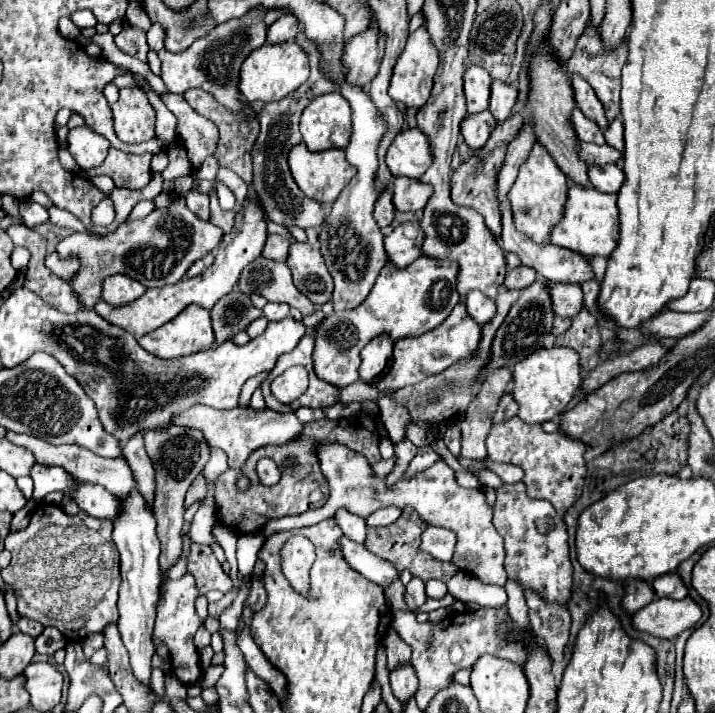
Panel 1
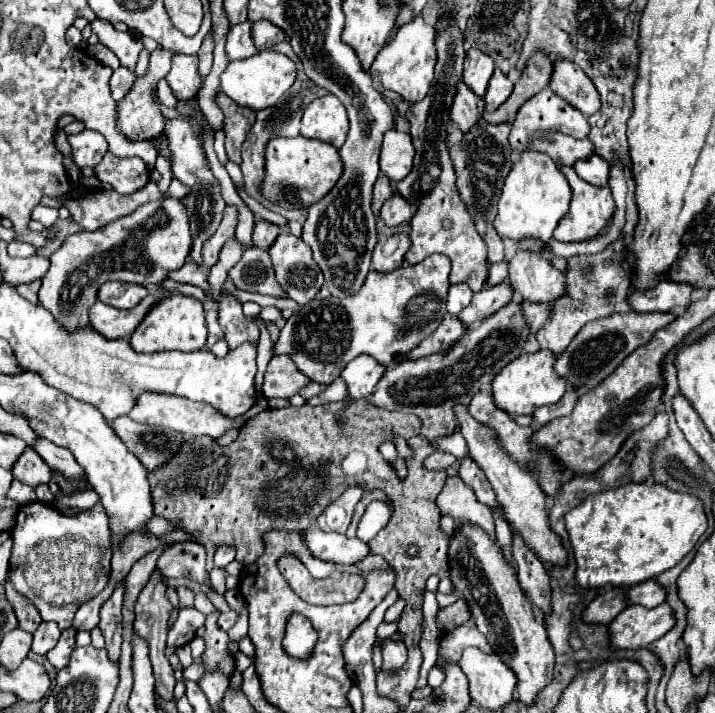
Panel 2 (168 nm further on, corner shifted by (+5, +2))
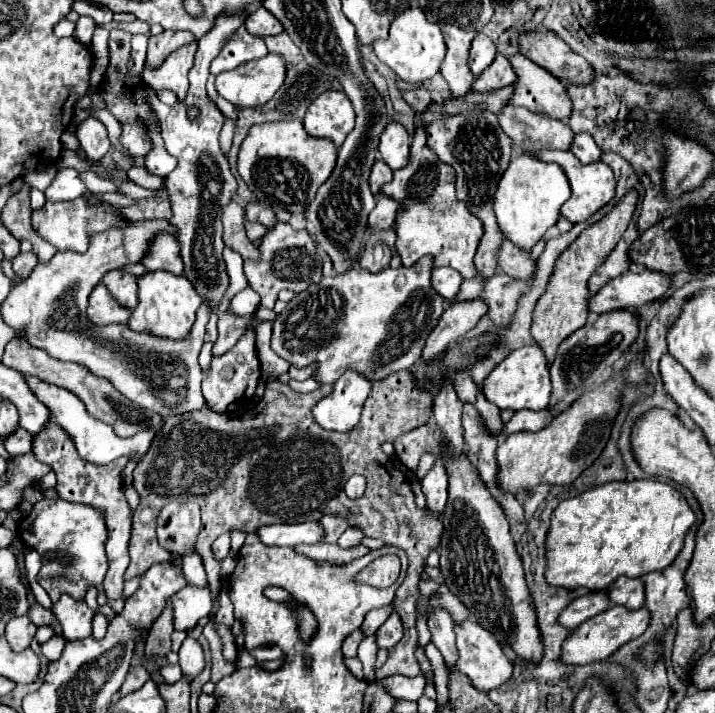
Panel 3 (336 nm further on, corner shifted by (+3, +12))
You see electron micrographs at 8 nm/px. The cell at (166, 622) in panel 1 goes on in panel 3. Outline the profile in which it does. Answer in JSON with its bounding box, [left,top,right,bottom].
[173,586,211,630]

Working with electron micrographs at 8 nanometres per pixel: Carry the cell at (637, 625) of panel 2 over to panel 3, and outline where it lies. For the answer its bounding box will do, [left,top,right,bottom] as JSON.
[559,606,649,666]

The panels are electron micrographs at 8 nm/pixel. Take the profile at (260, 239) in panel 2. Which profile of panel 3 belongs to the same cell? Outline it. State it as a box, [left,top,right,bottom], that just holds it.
[245,202,275,226]

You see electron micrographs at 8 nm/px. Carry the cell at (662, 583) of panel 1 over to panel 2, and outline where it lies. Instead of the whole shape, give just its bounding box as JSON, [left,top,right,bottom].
[627,580,667,608]

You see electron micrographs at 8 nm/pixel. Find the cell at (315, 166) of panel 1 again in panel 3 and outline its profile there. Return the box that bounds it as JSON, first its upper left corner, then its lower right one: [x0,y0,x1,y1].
[237,120,337,212]

